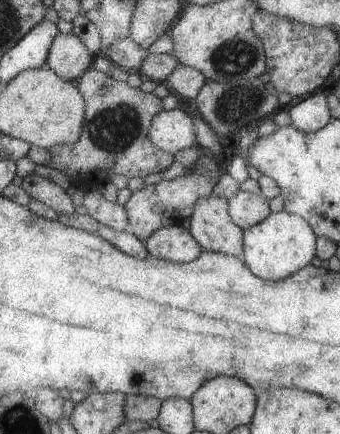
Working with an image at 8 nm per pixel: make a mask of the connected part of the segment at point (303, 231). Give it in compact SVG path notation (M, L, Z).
M283 211L271 212L261 222L242 230L242 261L261 280L281 280L307 266L315 256L316 236L299 215Z

